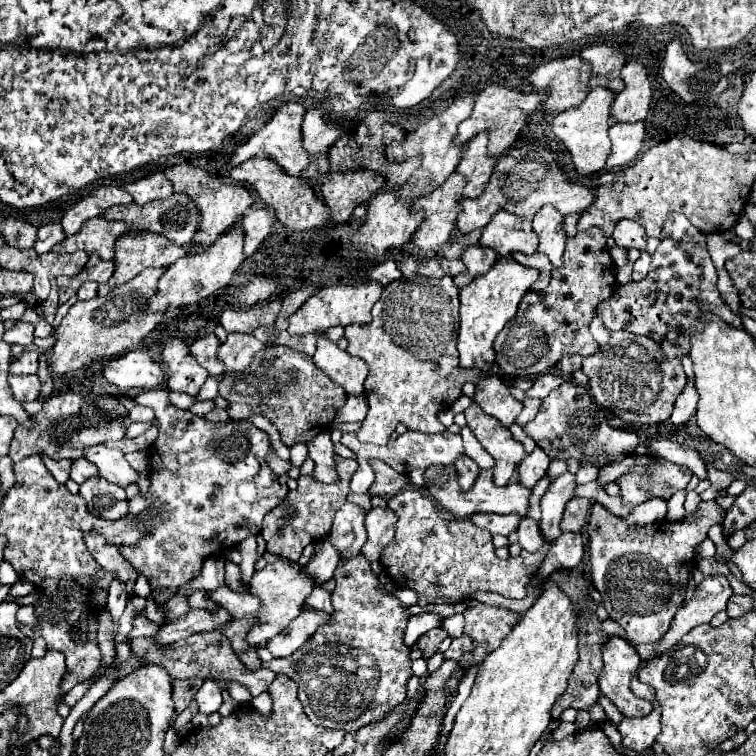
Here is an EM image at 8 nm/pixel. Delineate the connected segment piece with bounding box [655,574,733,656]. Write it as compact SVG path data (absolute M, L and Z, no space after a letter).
M723 574L721 576L705 576L703 582L697 586L693 600L675 614L671 628L663 636L661 646L657 648L655 656L663 654L663 650L669 650L691 628L709 622L717 612L725 610L727 600L731 596L733 596L733 588L731 588L727 576L723 576Z

